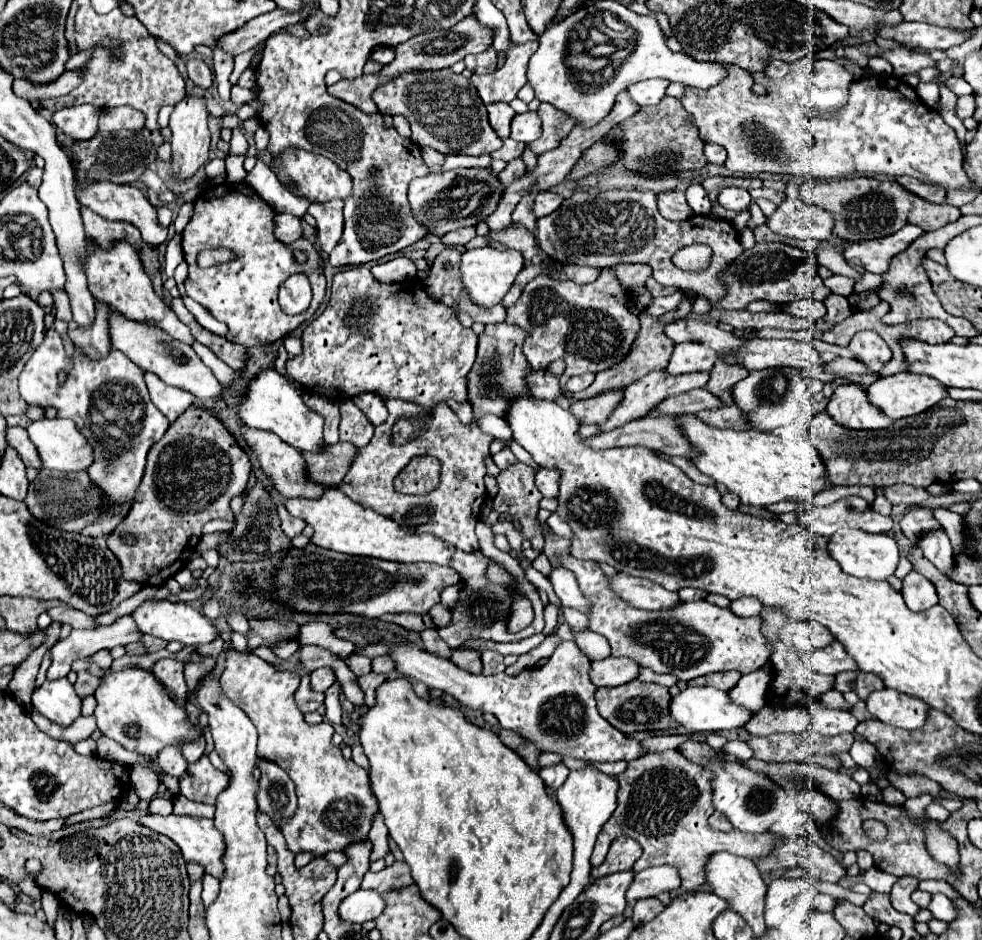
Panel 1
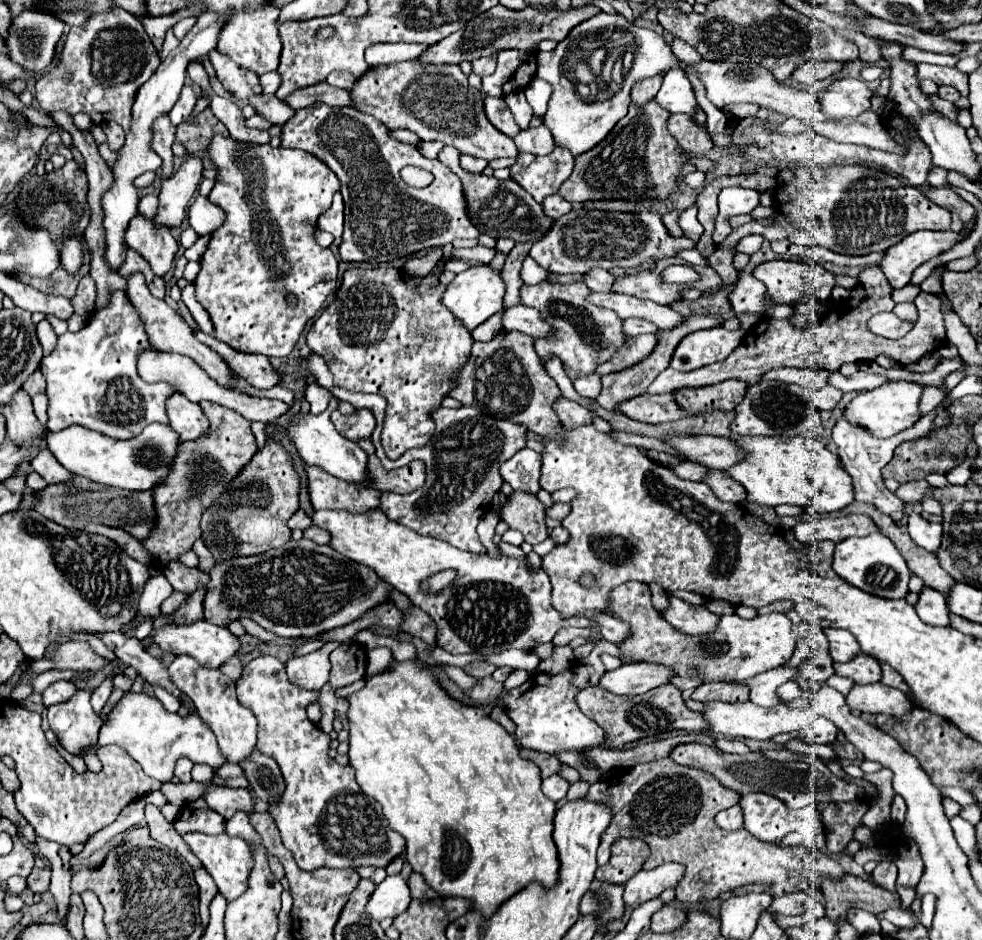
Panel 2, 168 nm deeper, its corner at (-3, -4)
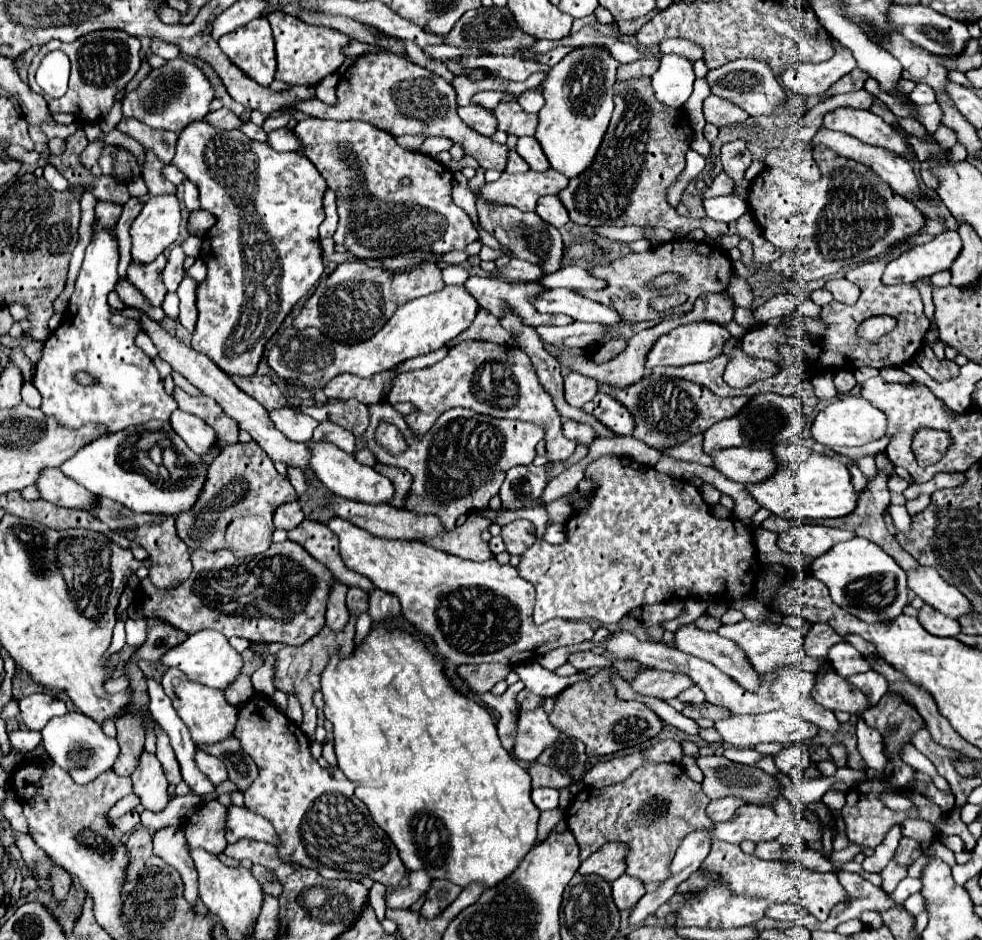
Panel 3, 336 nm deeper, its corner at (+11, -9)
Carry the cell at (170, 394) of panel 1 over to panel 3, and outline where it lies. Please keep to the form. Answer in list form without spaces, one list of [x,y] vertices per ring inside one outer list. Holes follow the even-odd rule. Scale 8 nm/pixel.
[[[176,409],[172,413],[170,421],[172,421],[172,429],[186,441],[186,445],[194,453],[208,455],[210,451],[216,449],[216,445],[218,445],[216,431],[210,425],[206,425],[200,417],[188,415],[182,409]]]

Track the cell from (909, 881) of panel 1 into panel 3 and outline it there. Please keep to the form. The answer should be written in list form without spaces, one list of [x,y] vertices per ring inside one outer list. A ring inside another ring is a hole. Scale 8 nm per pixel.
[[[902,837],[900,845],[898,845],[898,851],[896,851],[896,855],[894,855],[894,861],[900,863],[900,865],[904,865],[904,867],[908,867],[908,865],[912,865],[920,855],[922,855],[920,843],[916,843],[914,839]]]

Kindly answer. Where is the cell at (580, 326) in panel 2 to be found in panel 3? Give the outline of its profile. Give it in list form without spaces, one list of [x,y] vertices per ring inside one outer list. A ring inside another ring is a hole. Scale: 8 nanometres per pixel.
[[[470,277],[466,281],[466,289],[474,295],[478,305],[488,309],[494,317],[504,317],[506,311],[512,311],[522,319],[524,325],[533,328],[564,326],[572,321],[568,315],[542,315],[532,309],[528,293],[536,293],[536,289],[540,289],[538,283],[508,283],[486,277]]]

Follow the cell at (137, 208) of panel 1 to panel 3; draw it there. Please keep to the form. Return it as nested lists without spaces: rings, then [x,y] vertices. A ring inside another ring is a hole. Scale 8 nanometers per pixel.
[[[158,257],[152,265],[132,265],[128,267],[128,281],[150,301],[150,305],[160,307],[166,297],[166,287],[162,283],[162,271],[166,267],[166,257]]]

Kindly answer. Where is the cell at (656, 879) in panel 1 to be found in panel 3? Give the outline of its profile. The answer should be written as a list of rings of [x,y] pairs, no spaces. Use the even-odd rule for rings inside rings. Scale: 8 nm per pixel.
[[[622,875],[612,883],[612,895],[614,895],[616,907],[620,911],[622,909],[630,911],[642,899],[644,893],[646,893],[644,883],[640,879],[634,879],[634,877],[628,877],[628,875]]]

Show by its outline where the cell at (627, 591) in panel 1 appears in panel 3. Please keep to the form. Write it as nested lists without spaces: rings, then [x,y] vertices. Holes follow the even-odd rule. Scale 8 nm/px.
[[[684,625],[676,631],[676,645],[682,653],[710,661],[738,685],[758,693],[760,675],[754,671],[746,653],[730,639],[724,639],[718,633],[702,631],[696,625]]]

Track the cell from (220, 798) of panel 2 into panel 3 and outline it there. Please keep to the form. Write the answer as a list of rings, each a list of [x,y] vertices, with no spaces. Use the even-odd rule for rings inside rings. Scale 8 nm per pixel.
[[[228,807],[228,833],[226,839],[230,843],[236,843],[240,839],[254,839],[254,841],[264,841],[268,845],[280,847],[280,839],[272,827],[272,823],[246,807]]]

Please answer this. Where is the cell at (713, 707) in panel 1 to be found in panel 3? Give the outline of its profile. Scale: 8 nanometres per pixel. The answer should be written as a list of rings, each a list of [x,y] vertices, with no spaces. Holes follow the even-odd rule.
[[[782,709],[770,711],[770,713],[760,713],[760,715],[732,715],[724,721],[716,721],[716,731],[722,735],[726,743],[738,749],[754,747],[758,743],[782,743],[782,745],[800,745],[804,741],[810,741],[818,735],[818,727],[808,723],[802,717],[788,715]]]

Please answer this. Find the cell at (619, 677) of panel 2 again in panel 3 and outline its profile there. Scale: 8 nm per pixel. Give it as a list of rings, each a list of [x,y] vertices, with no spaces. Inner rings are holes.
[[[644,671],[632,683],[632,689],[640,695],[656,697],[662,701],[678,697],[682,691],[694,685],[694,681],[684,673],[668,673],[668,671]]]

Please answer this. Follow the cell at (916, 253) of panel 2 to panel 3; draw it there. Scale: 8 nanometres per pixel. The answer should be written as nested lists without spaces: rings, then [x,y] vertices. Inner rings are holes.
[[[944,231],[940,233],[934,241],[926,243],[926,245],[916,245],[912,247],[910,251],[902,253],[900,259],[894,259],[886,271],[884,271],[884,283],[886,285],[896,285],[896,283],[914,283],[914,281],[920,281],[924,277],[930,277],[934,273],[940,273],[940,271],[950,271],[954,259],[958,257],[958,253],[962,251],[962,239],[956,231]]]

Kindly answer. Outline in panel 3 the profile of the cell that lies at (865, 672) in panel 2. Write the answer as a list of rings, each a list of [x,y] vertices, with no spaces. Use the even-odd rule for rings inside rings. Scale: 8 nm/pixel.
[[[872,671],[872,673],[860,673],[856,677],[848,677],[848,681],[854,687],[862,689],[862,693],[868,697],[870,705],[876,705],[884,697],[884,693],[888,691],[888,681],[880,673],[876,673],[876,671]]]

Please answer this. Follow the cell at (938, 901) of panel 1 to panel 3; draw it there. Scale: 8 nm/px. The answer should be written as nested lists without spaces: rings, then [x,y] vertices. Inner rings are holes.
[[[914,893],[914,895],[910,895],[910,897],[904,901],[904,907],[906,907],[908,913],[918,915],[918,913],[924,909],[924,897],[922,897],[920,893]]]

